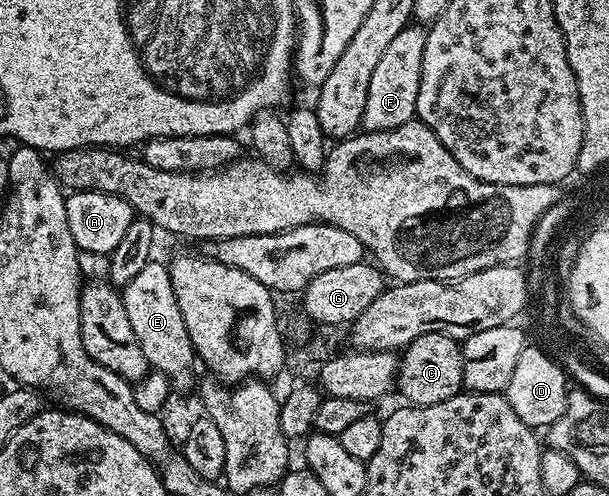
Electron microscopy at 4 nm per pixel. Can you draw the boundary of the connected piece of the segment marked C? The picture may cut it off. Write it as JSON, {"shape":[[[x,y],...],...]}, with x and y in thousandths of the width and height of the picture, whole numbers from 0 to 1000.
{"shape":[[[693,671],[693,679],[662,702],[650,742],[650,780],[675,819],[719,817],[719,808],[739,808],[739,800],[757,794],[762,722],[755,704],[757,694],[732,671]]]}

